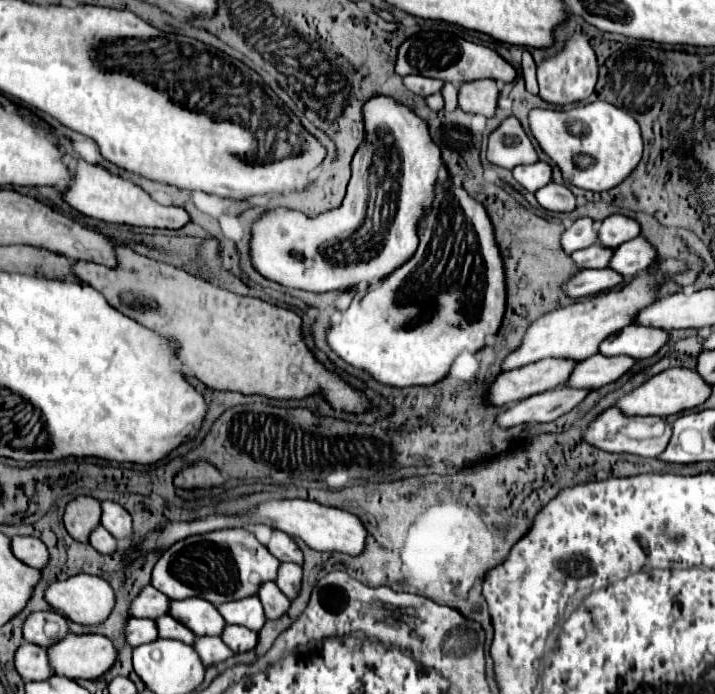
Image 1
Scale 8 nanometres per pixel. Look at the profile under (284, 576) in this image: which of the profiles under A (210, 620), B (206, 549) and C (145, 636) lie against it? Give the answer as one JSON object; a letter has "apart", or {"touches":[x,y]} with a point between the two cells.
{"A":"apart","B":{"touches":[277,572]},"C":"apart"}

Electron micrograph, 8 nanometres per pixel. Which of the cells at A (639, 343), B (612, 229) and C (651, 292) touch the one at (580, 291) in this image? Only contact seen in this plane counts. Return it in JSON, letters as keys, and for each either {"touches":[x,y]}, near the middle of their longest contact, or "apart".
{"A":"apart","B":"apart","C":{"touches":[595,294]}}

